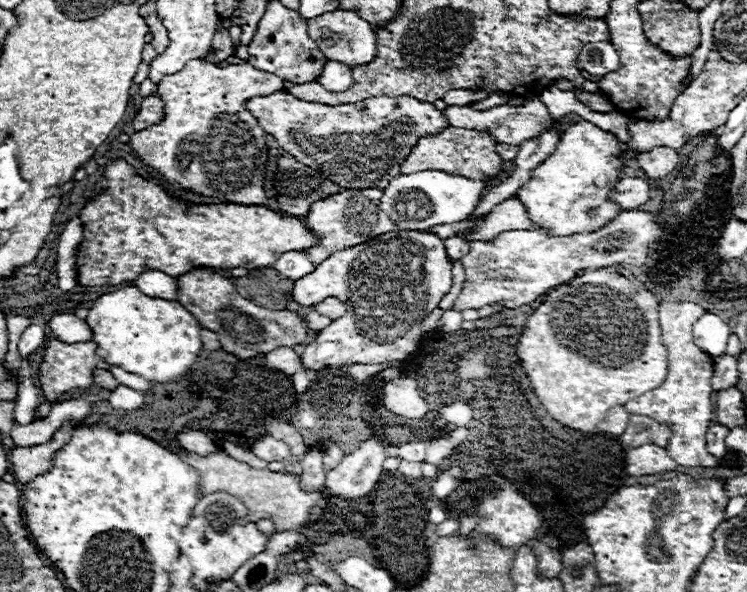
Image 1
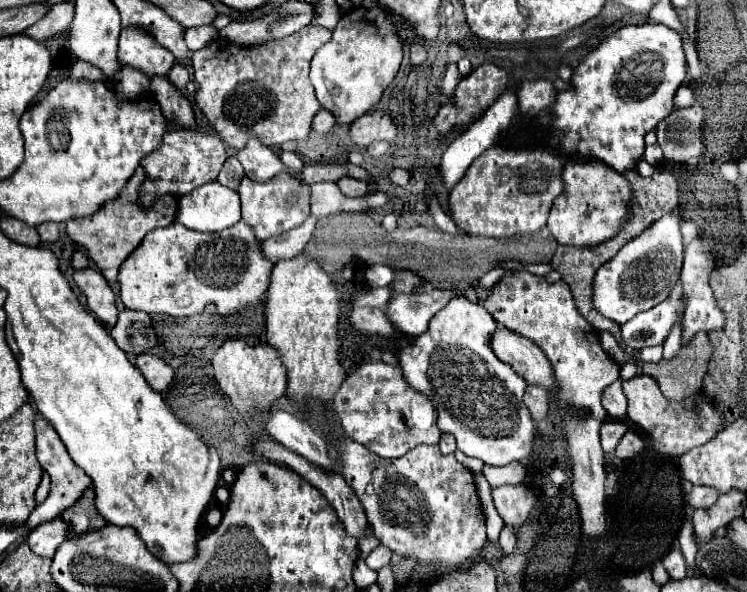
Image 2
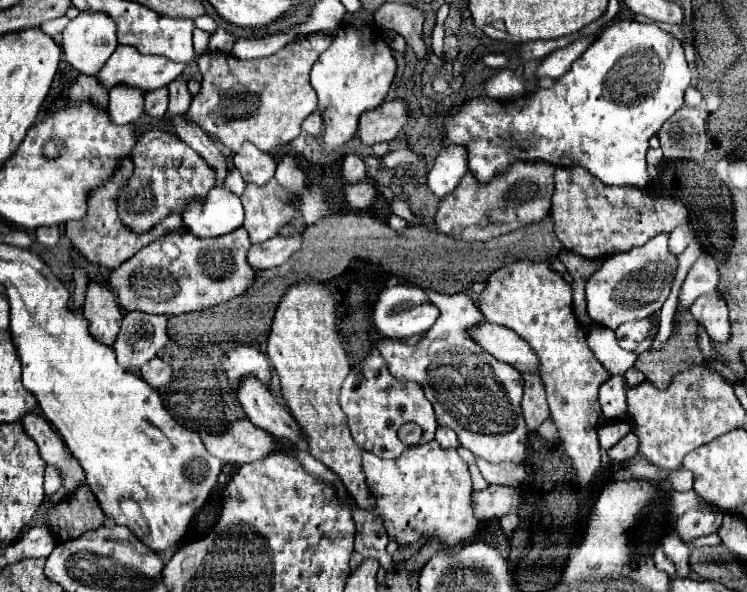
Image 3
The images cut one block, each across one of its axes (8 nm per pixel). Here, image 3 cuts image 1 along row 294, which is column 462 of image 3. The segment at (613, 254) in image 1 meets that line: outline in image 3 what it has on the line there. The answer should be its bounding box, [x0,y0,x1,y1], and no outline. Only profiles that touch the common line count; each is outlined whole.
[364,440,478,550]

